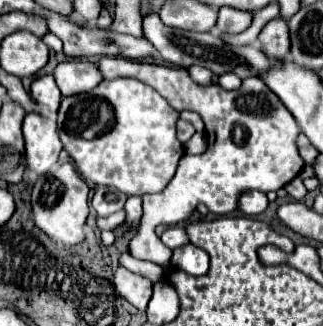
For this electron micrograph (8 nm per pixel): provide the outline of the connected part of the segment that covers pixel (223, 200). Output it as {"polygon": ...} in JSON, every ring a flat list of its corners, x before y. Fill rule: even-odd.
{"polygon":[[103,57,97,65,105,79,139,79,163,95,175,111,197,111,205,121,205,133,211,141,211,147,207,147,205,153,182,156,175,177,161,193,143,195,141,225,129,245,131,255,137,259,152,261,160,266,171,260,173,252,155,234,157,225,177,225,185,221,199,203,205,203,209,211,217,215,227,215,237,209,237,201,243,191,277,191,295,179,305,165,297,149,297,137,301,133,299,125,279,97,259,77,245,79,239,91,227,91,221,85,195,83,187,69,179,67,139,63,123,57],[207,117,217,117,209,131]]}

